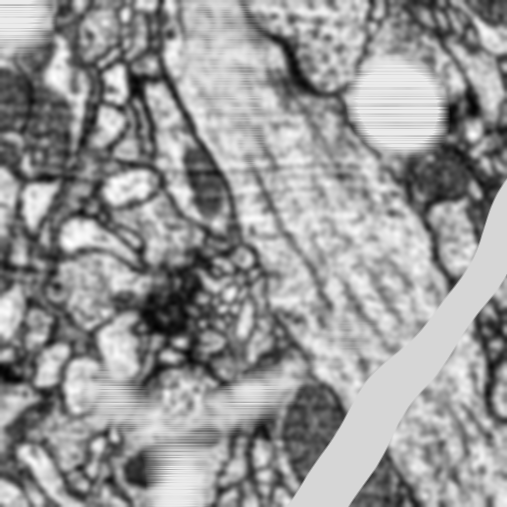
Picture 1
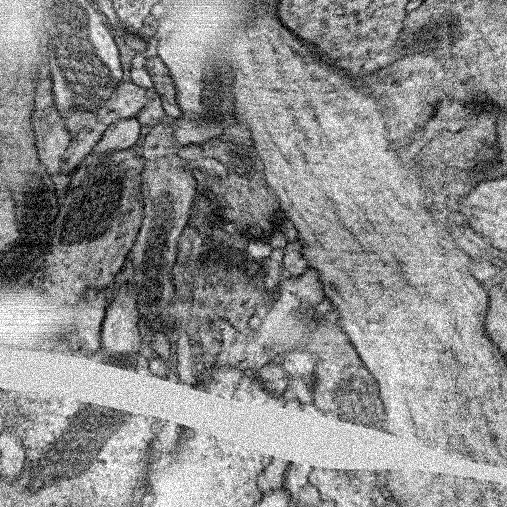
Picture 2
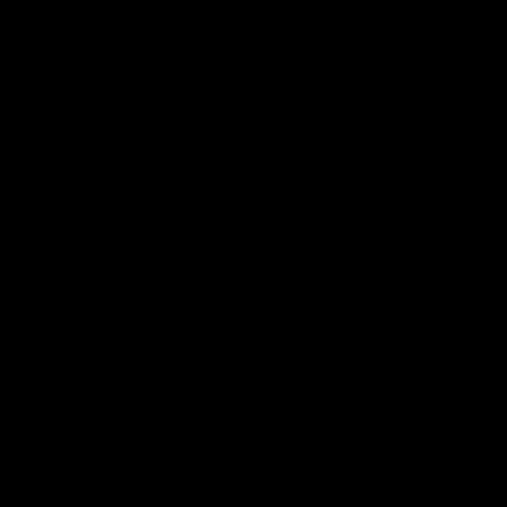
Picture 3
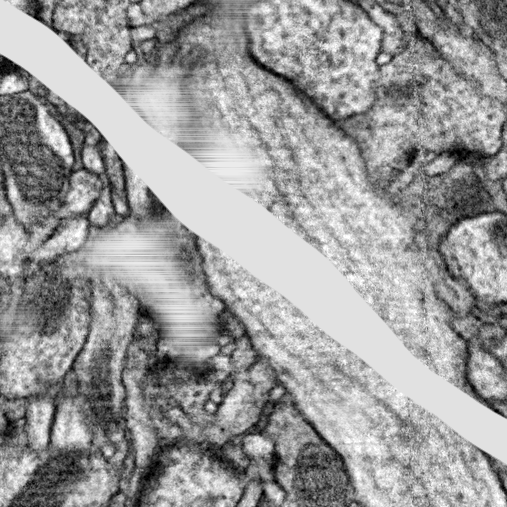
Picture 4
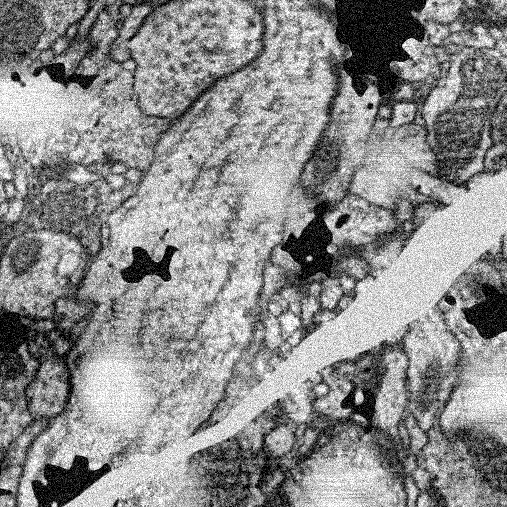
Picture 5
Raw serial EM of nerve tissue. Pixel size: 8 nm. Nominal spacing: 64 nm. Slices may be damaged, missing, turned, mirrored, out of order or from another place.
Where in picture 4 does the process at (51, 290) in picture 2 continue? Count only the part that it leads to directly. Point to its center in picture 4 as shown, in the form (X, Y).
(52, 321)

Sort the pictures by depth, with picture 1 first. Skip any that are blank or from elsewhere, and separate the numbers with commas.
1, 5, 4, 2

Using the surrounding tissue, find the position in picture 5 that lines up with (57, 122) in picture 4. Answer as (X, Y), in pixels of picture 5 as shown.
(439, 80)

